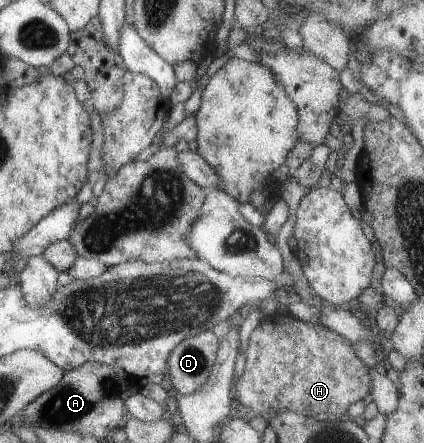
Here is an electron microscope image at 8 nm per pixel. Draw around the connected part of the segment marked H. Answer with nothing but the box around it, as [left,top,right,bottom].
[232,314,370,416]

